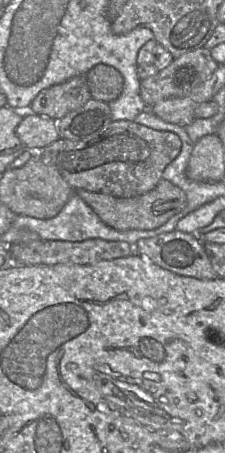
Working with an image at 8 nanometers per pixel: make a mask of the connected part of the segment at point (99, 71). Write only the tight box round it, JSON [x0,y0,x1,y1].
[85,64,123,103]

